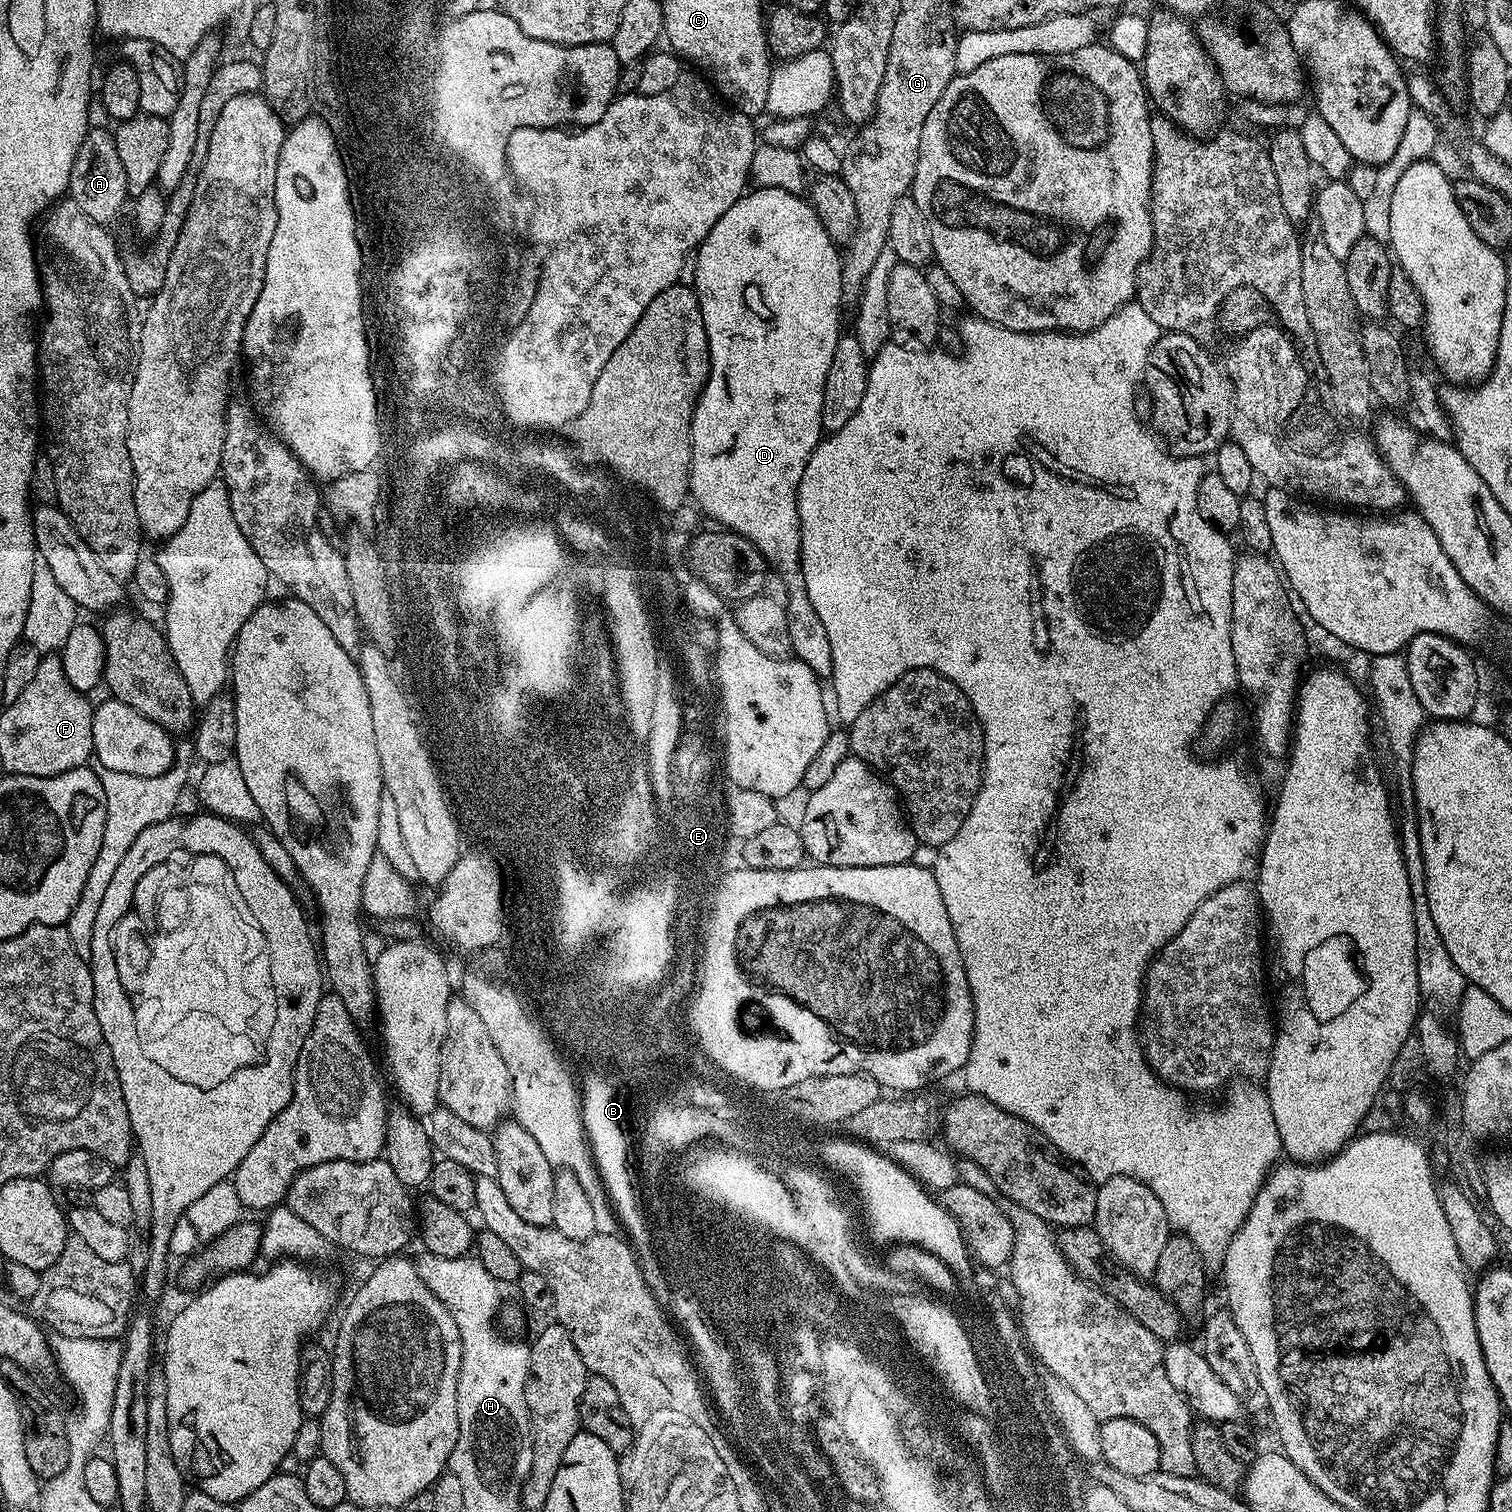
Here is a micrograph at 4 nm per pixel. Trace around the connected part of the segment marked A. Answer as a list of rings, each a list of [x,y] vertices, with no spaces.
[[[93,127],[84,135],[82,146],[74,158],[70,178],[66,189],[67,195],[94,222],[107,225],[120,212],[124,199],[130,196],[126,182],[126,170],[122,170],[122,158],[118,158],[116,137],[111,131]]]

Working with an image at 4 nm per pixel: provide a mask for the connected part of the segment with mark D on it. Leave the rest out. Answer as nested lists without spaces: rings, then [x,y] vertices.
[[[761,188],[745,191],[718,222],[706,234],[694,253],[696,269],[692,272],[691,283],[698,302],[702,322],[708,335],[708,380],[700,391],[696,409],[692,415],[692,467],[688,482],[696,489],[698,502],[704,504],[708,512],[718,517],[721,529],[736,532],[742,538],[749,540],[763,554],[769,569],[780,572],[801,571],[800,515],[798,514],[798,486],[802,482],[802,470],[806,470],[806,462],[810,462],[810,454],[819,446],[824,427],[822,426],[822,398],[826,390],[826,374],[830,374],[830,362],[834,362],[834,346],[838,346],[842,329],[840,329],[840,304],[844,300],[842,286],[841,249],[826,234],[820,215],[813,210],[811,203],[803,195],[788,193],[778,188]]]

